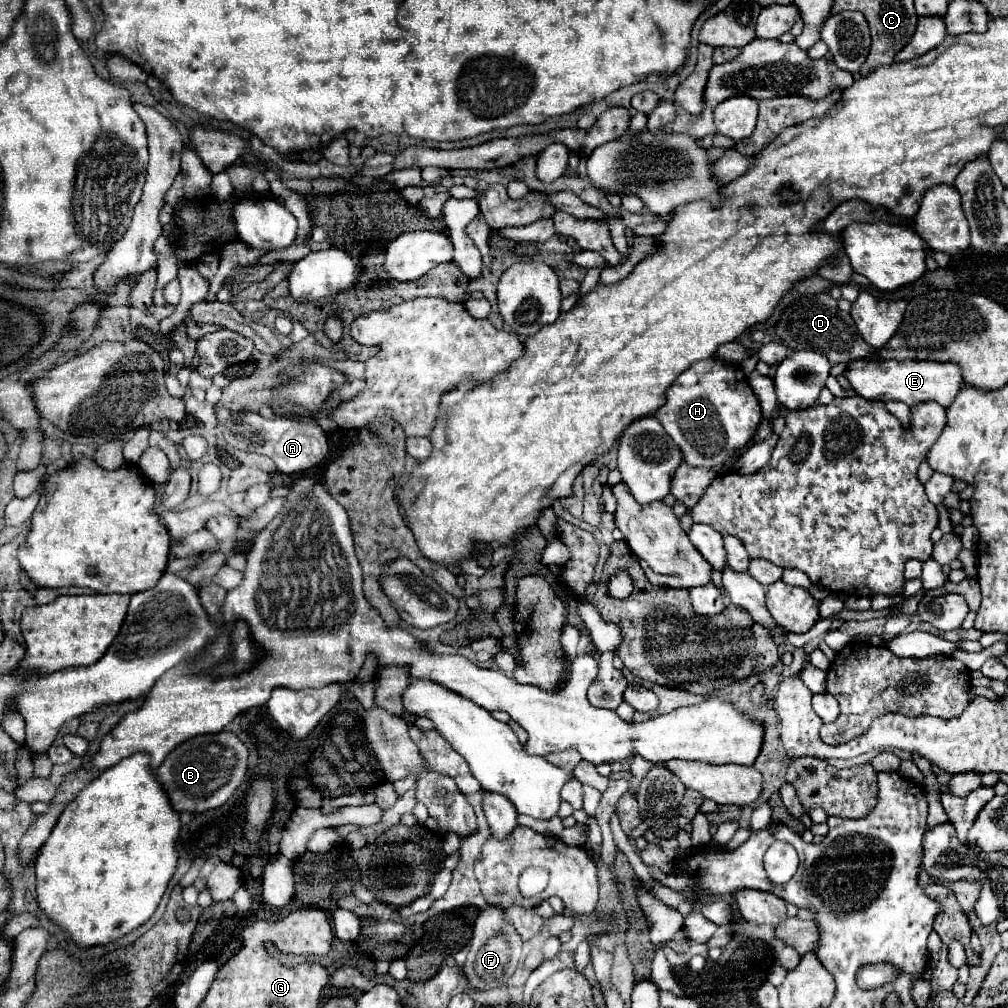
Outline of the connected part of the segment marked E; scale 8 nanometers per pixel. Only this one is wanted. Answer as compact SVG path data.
M853 361L845 373L855 393L873 401L903 401L909 407L921 405L925 401L935 401L943 407L949 407L963 387L961 369L953 363L937 363L937 361Z

